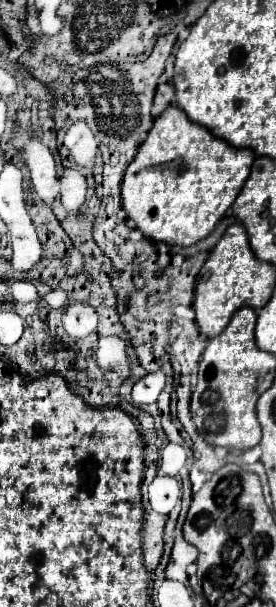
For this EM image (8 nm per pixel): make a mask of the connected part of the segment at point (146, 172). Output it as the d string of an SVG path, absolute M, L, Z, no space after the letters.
M168 106L156 120L152 130L148 132L144 144L138 148L136 158L130 162L124 180L122 180L122 204L126 210L126 218L134 228L142 230L146 238L156 242L166 242L172 246L192 246L204 240L224 212L232 206L238 192L242 190L252 162L254 152L248 148L234 148L226 140L216 138L208 128L194 124L182 108Z

